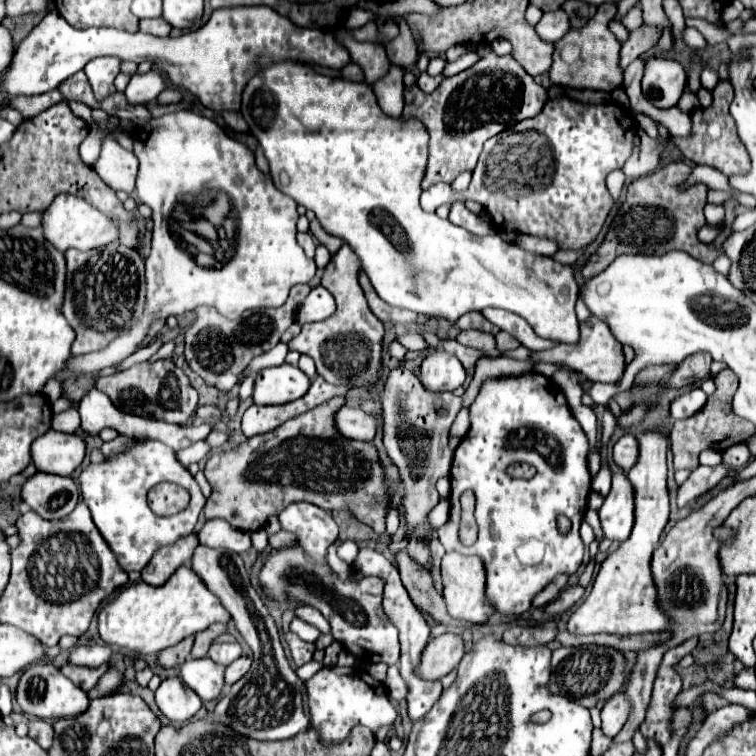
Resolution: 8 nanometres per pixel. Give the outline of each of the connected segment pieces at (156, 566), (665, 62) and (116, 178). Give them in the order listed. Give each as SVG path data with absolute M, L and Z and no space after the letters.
M187 535L185 539L179 539L177 543L163 547L153 555L153 559L147 563L145 571L141 571L141 579L149 585L163 585L181 565L187 565L193 557L193 551L197 547L197 537Z
M651 57L643 75L645 97L659 109L675 107L685 89L687 75L685 69L673 59Z
M105 137L101 143L101 155L95 161L97 175L111 187L121 189L129 195L135 191L135 175L137 175L137 157L123 149L113 137Z

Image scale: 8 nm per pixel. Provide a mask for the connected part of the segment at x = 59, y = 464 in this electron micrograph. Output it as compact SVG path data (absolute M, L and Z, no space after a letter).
M49 429L31 445L31 459L37 471L71 475L85 457L85 441L77 435Z

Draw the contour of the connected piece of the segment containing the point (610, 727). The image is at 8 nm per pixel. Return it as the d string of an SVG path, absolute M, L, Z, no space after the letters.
M621 691L621 693L613 695L613 699L609 699L605 703L605 707L601 709L603 733L609 737L615 737L621 731L621 727L625 725L629 713L631 713L631 699L627 697L627 693Z

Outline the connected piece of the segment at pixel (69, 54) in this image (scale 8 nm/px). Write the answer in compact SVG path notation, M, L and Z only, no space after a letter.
M225 7L221 11L213 11L211 19L197 31L185 33L181 37L153 37L145 33L127 33L127 31L117 31L117 29L105 29L105 27L91 27L91 29L75 29L71 27L57 11L49 11L39 25L33 27L33 31L19 43L13 63L9 71L5 73L3 81L3 91L9 95L35 95L35 93L47 93L51 89L57 89L61 81L71 77L73 73L81 71L91 59L101 57L101 55L115 55L121 57L123 61L151 61L157 65L175 87L181 87L189 91L191 95L199 97L201 103L217 113L221 111L239 111L241 105L241 91L249 79L257 71L257 61L271 63L271 61L281 61L281 59L293 59L301 63L315 63L321 67L331 67L331 69L343 69L351 57L345 45L341 45L333 35L321 33L319 29L307 29L307 27L297 27L293 25L287 17L279 15L271 7Z

